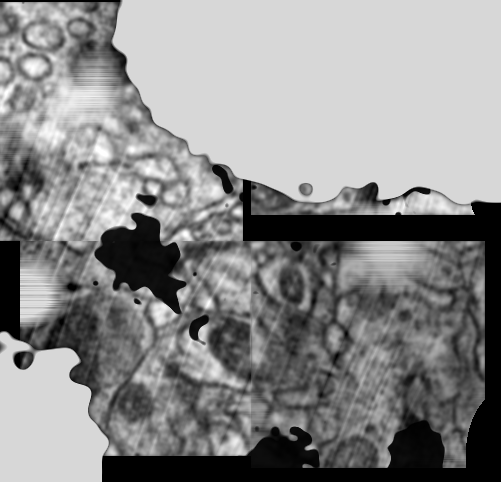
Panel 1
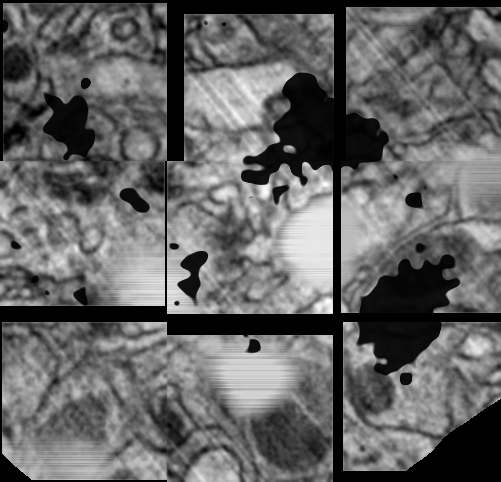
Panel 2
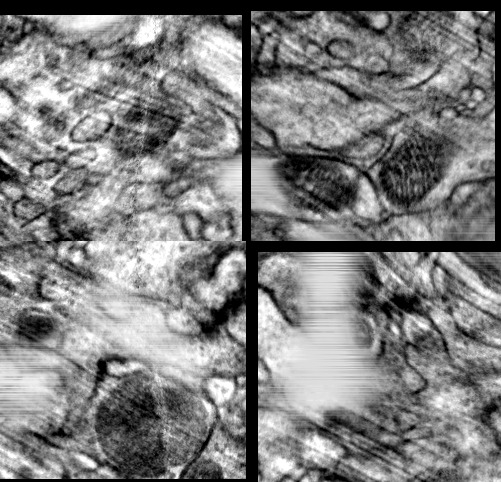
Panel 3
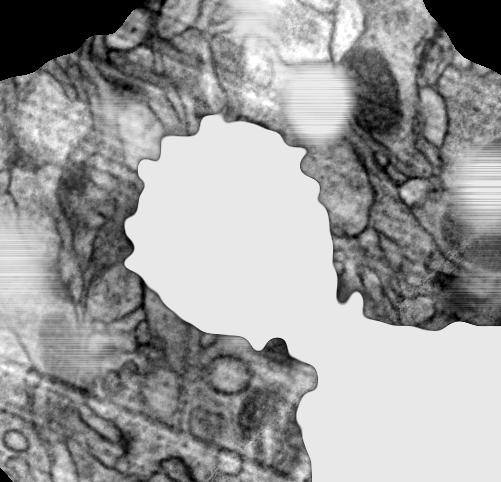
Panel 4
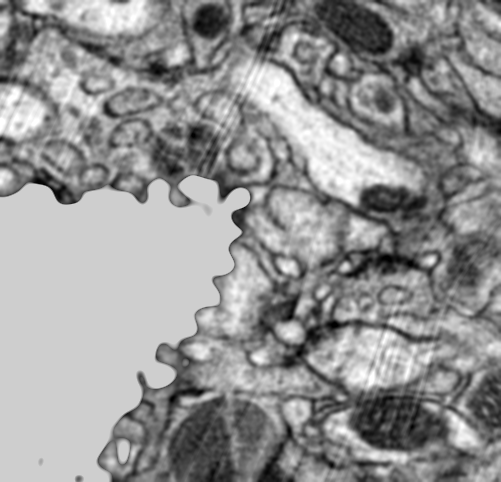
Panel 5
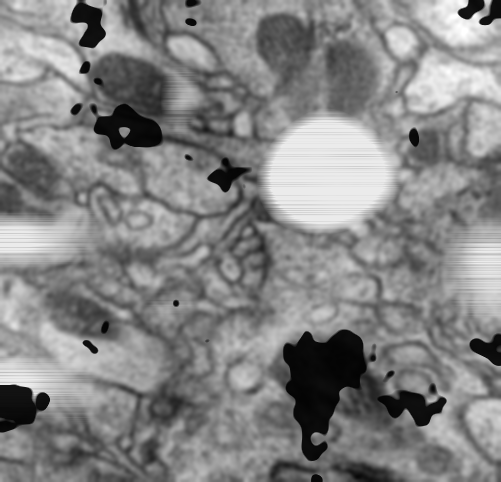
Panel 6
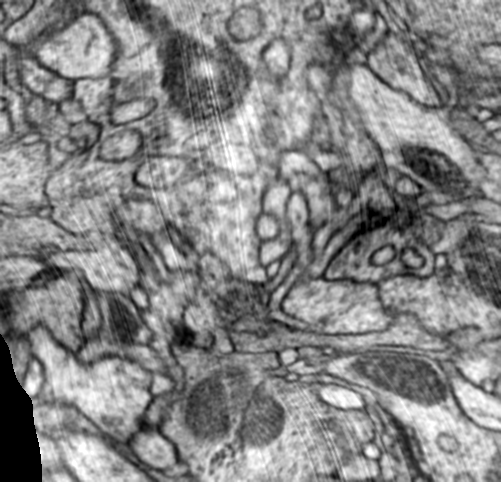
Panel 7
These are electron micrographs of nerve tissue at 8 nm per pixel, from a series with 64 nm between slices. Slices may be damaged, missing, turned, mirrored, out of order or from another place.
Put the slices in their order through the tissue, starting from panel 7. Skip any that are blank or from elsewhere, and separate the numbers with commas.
7, 6, 4, 2, 5, 3, 1

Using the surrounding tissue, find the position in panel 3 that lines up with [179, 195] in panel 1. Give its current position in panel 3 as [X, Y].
[220, 228]

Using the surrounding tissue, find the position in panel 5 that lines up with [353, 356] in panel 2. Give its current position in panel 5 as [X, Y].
[282, 453]

